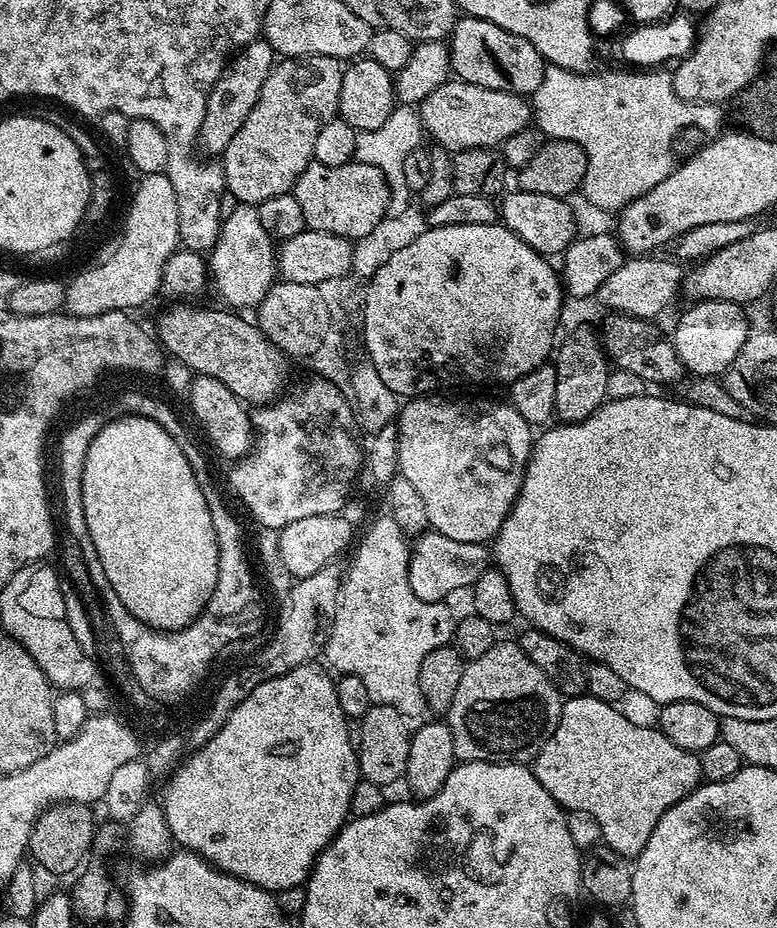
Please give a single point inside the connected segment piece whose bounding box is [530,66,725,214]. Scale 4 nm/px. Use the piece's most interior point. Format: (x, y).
(626, 122)

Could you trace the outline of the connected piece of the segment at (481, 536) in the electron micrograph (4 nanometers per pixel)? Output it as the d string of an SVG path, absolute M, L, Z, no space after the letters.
M412 398L399 409L396 424L399 475L405 476L418 490L426 505L431 531L454 538L454 542L495 541L512 503L520 495L524 467L528 465L534 443L533 425L528 424L510 402L436 399L440 398Z

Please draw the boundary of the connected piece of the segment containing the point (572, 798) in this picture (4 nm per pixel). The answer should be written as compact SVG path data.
M587 694L569 696L563 701L558 726L537 754L534 771L538 782L542 782L561 808L568 812L590 814L590 818L602 826L603 843L625 858L642 854L662 814L696 791L702 780L697 753L674 746L674 742L670 742L659 727L634 726L627 718L622 718L617 705L598 702L598 698Z

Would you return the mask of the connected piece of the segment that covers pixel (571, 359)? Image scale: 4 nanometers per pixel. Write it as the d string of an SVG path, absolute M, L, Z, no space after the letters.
M588 326L576 327L562 344L555 351L552 362L556 367L554 414L561 423L576 423L588 418L607 399L606 378L610 362L602 347L601 337Z

